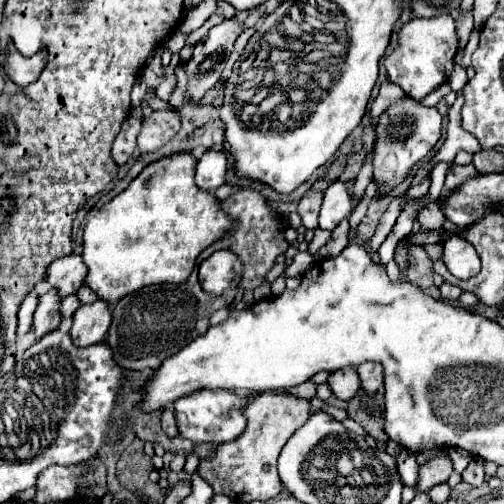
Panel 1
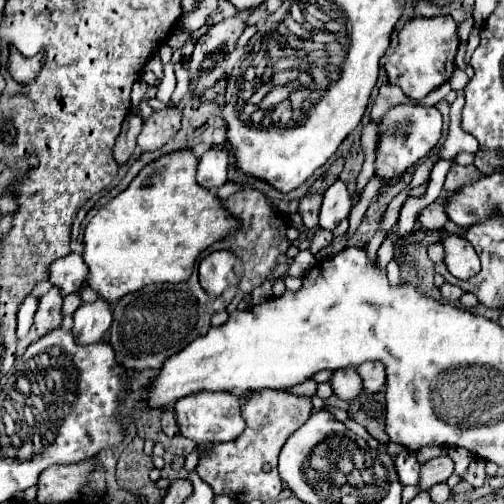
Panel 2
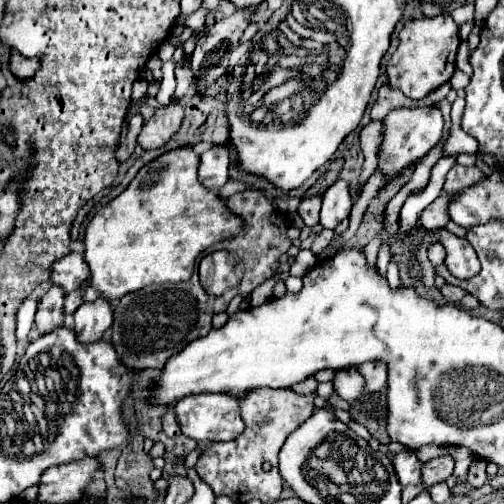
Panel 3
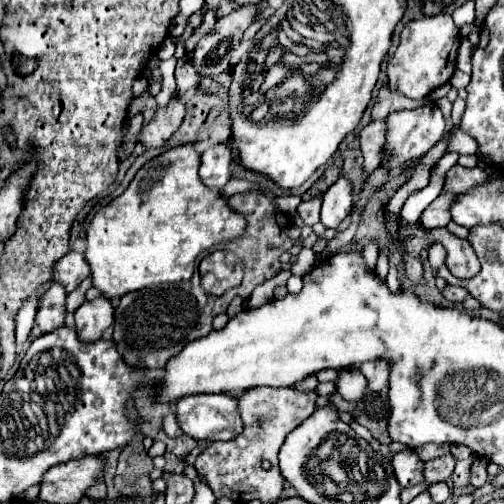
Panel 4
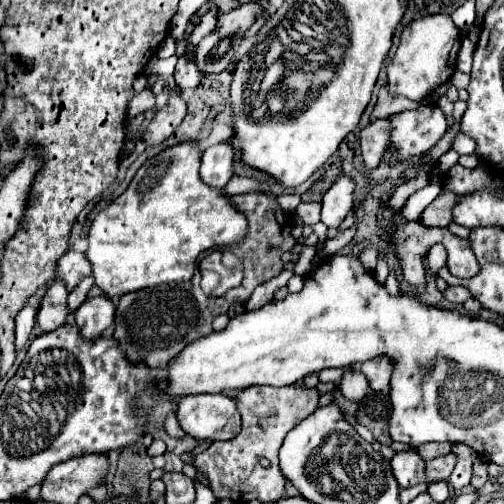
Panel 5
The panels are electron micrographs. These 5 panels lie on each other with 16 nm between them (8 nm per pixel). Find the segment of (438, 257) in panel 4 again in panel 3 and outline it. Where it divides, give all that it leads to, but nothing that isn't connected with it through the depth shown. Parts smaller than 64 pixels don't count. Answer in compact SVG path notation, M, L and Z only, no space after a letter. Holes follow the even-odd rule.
M440 242L430 244L430 246L428 246L428 258L430 258L430 262L432 262L434 268L438 268L440 264L444 264L444 258L446 258L446 250L444 250L444 246L442 246Z

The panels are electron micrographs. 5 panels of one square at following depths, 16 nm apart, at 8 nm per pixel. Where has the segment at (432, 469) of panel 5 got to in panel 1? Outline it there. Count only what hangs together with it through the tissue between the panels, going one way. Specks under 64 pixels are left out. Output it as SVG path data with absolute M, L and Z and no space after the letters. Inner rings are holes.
M438 456L428 460L424 466L420 466L420 480L418 480L418 490L428 492L432 486L442 484L450 478L452 474L452 460L448 456Z

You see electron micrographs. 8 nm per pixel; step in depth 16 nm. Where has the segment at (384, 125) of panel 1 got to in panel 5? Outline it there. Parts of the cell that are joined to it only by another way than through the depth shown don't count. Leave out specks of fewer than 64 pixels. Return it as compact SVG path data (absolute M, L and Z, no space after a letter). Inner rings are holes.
M436 104L392 116L396 116L392 122L396 124L396 132L392 132L392 146L398 148L400 162L428 152L448 128L446 116Z

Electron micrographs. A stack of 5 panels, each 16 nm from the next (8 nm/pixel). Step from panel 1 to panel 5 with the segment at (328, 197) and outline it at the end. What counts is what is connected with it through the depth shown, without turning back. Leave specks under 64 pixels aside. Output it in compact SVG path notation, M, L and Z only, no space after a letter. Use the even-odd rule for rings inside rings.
M342 174L332 188L322 198L322 222L328 228L336 228L342 224L346 214L354 208L354 190L356 184L350 176Z

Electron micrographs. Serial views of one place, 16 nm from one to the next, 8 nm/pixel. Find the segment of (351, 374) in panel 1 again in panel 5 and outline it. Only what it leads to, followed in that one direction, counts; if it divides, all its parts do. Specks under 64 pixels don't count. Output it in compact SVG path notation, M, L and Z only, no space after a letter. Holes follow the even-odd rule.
M348 370L342 378L342 382L338 384L338 390L350 400L362 400L370 392L370 384L362 372Z

